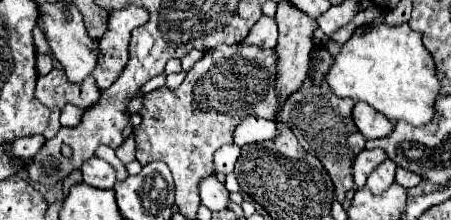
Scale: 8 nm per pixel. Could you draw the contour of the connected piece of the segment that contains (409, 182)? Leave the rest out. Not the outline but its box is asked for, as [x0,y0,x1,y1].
[395,168,421,188]

